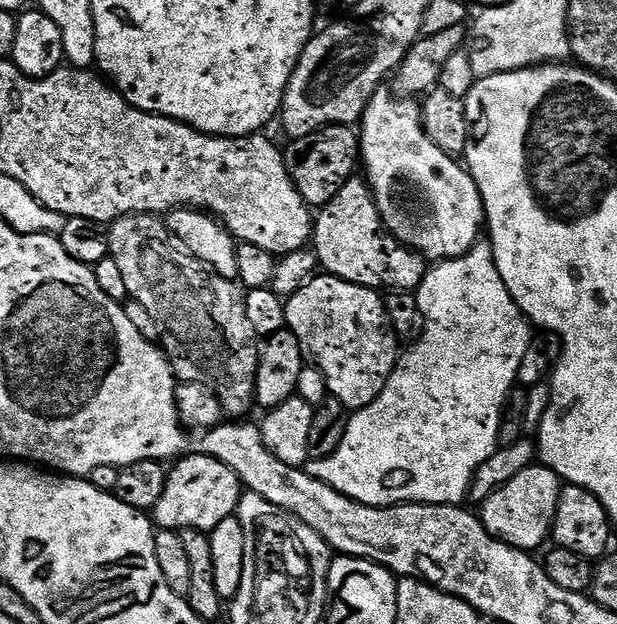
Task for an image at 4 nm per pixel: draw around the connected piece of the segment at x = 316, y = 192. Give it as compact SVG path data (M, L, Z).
M325 126L314 134L293 139L289 145L284 150L288 176L311 208L327 206L360 166L360 134L354 126Z

